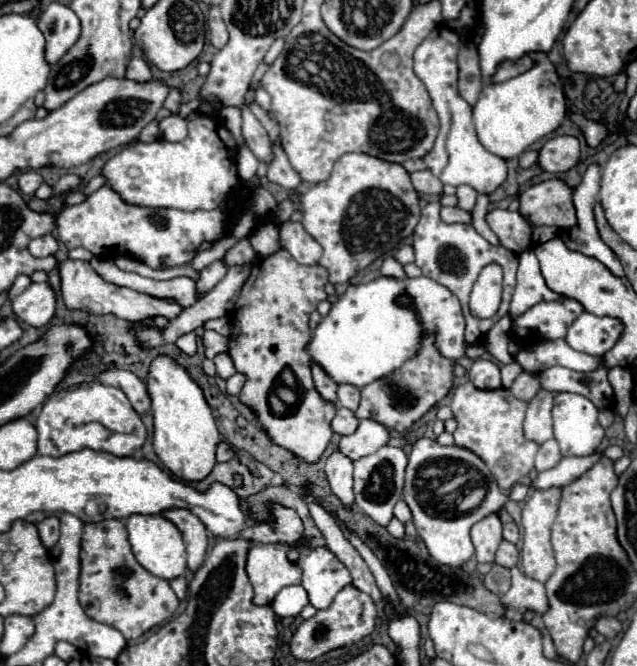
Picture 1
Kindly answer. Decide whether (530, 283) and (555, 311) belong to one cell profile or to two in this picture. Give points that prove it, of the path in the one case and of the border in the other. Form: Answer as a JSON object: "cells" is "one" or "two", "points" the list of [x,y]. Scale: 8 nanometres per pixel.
{"cells":"two","points":[[513,321],[518,316],[524,314],[524,312],[527,312],[532,306],[538,304],[538,302],[556,301],[563,297]]}

